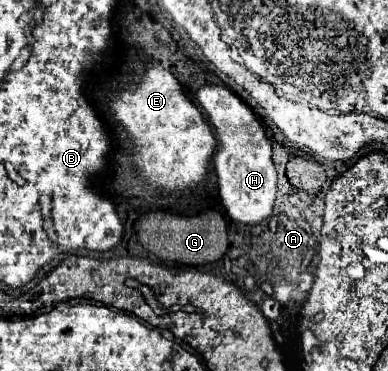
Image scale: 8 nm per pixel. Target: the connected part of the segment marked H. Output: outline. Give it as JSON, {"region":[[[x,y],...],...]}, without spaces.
{"region":[[[204,85],[196,93],[210,125],[216,131],[218,151],[214,155],[214,167],[218,173],[218,187],[222,205],[232,221],[244,225],[258,225],[272,215],[276,199],[276,167],[272,163],[272,145],[266,133],[252,113],[252,109],[230,89],[220,85]]]}

